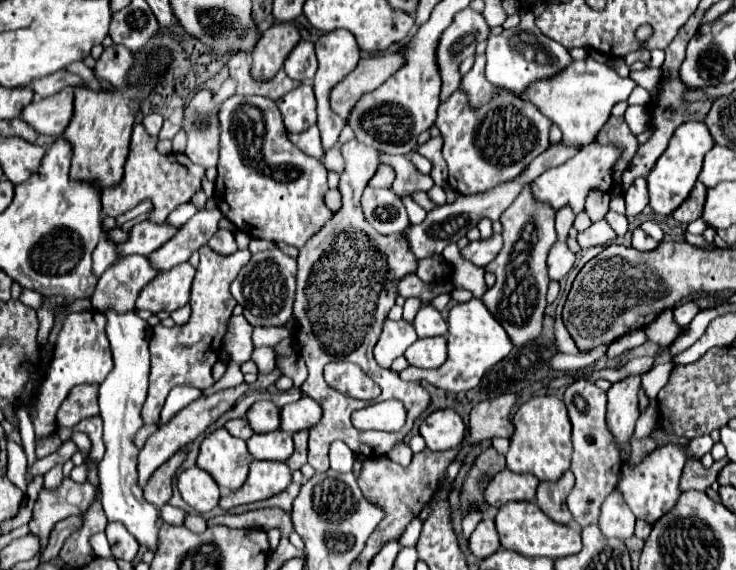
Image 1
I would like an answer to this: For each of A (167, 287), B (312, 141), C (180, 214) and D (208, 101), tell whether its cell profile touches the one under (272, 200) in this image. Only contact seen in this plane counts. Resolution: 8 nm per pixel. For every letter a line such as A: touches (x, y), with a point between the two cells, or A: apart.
A: apart
B: touches (299, 147)
C: apart
D: touches (218, 134)

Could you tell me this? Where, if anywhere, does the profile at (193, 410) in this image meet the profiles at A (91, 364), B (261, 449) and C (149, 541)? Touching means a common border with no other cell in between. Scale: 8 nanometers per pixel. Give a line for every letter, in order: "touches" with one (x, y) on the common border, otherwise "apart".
A: apart
B: apart
C: touches (137, 471)

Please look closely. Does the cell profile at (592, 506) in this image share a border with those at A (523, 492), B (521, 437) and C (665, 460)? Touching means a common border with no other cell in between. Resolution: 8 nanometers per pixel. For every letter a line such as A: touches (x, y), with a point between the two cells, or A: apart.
A: apart
B: touches (570, 429)
C: touches (618, 475)

